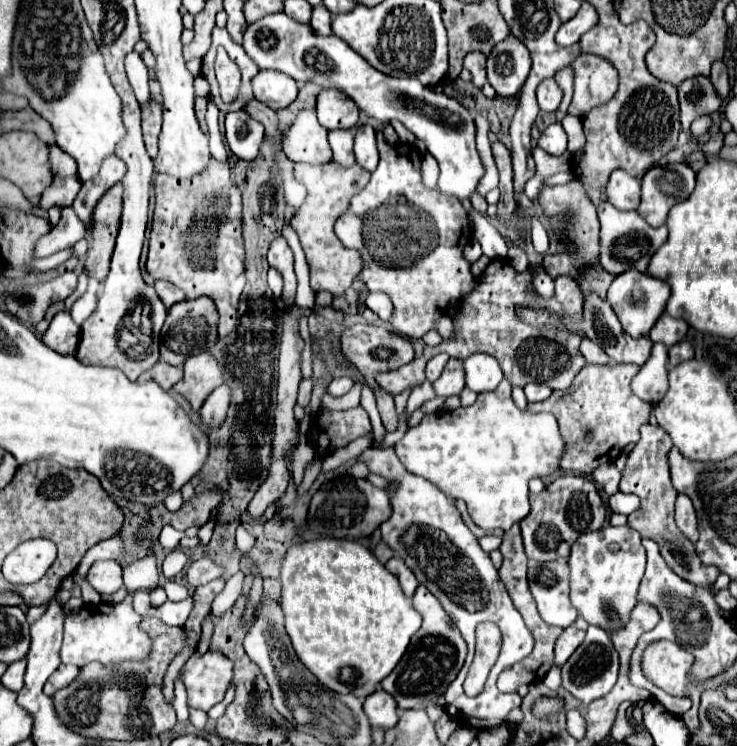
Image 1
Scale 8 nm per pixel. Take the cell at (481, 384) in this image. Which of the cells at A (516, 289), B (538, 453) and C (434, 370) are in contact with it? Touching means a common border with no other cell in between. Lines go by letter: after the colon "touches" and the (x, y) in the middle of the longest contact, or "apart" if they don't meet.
A: touches (492, 356)
B: touches (491, 390)
C: apart

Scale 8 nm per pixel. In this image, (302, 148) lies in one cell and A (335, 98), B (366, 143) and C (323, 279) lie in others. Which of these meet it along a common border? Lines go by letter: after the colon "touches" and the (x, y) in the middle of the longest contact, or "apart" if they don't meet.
A: touches (319, 122)
B: apart
C: touches (312, 164)

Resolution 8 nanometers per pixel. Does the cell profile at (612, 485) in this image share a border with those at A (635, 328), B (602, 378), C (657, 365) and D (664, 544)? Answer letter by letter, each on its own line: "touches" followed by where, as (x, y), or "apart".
A: apart
B: touches (599, 466)
C: apart
D: touches (619, 481)

